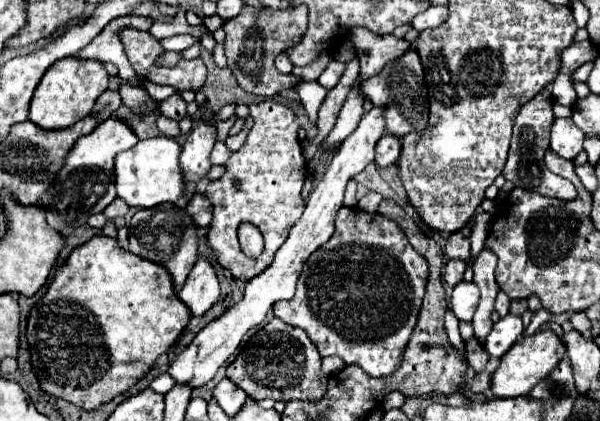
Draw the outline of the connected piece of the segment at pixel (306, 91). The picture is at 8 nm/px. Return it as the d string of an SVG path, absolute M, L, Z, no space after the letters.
M301 80L301 84L295 86L295 92L299 94L299 98L301 98L301 102L303 102L309 118L315 122L317 120L315 112L319 110L319 106L321 106L325 94L327 94L325 88L321 88L317 82L303 82Z

